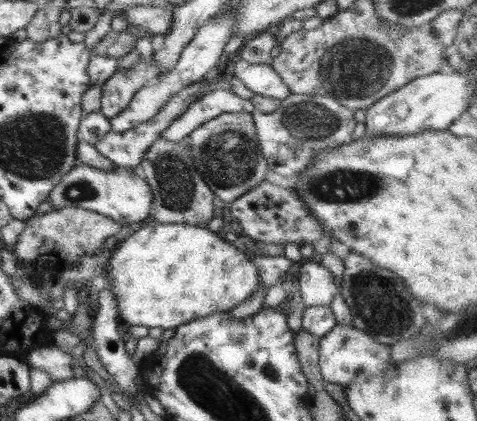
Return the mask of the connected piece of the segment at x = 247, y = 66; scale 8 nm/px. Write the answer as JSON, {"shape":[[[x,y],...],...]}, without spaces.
{"shape":[[[245,59],[238,60],[235,63],[234,77],[238,77],[253,93],[265,97],[282,100],[291,94],[290,89],[270,64],[251,64]]]}

